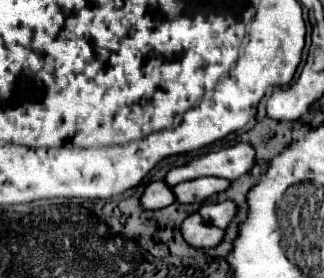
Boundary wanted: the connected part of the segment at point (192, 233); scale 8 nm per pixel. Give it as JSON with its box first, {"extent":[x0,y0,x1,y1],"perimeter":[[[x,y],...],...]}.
{"extent":[182,214,224,248],"perimeter":[[[192,214],[182,222],[182,236],[194,248],[214,248],[224,240],[224,230],[204,224],[200,214]]]}

